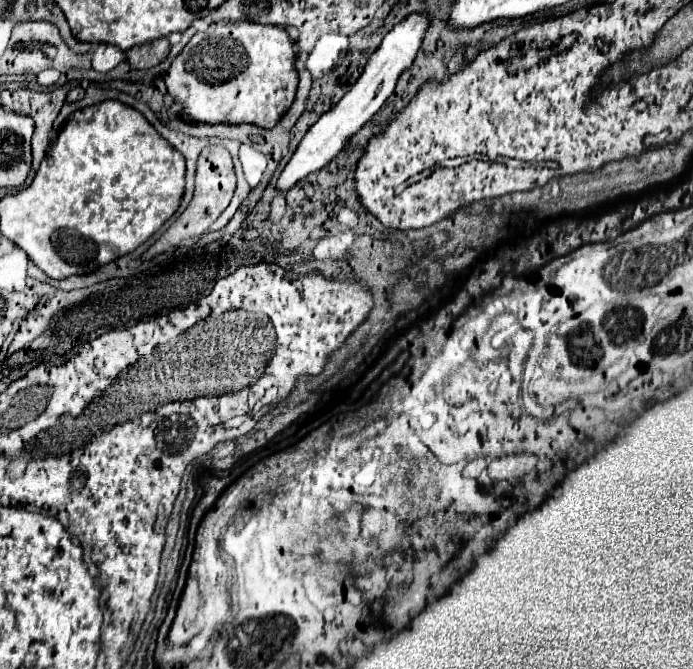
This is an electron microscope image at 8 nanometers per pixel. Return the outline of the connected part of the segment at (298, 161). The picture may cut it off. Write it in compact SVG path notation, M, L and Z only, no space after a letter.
M410 14L404 18L400 24L396 24L382 40L380 48L368 58L368 64L362 72L362 76L356 80L356 84L350 88L350 92L328 112L324 112L318 122L308 130L308 134L302 138L298 144L294 156L282 170L282 174L276 180L276 188L286 192L300 180L304 180L308 174L322 170L328 166L340 152L342 148L350 142L350 138L382 108L386 98L394 92L398 76L414 62L416 52L422 44L422 36L428 26L428 16L424 14Z

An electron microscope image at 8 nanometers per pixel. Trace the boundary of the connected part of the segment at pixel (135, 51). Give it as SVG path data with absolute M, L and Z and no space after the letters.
M158 38L154 42L146 42L142 46L134 46L126 50L126 60L134 70L146 70L166 60L168 56L168 38Z

